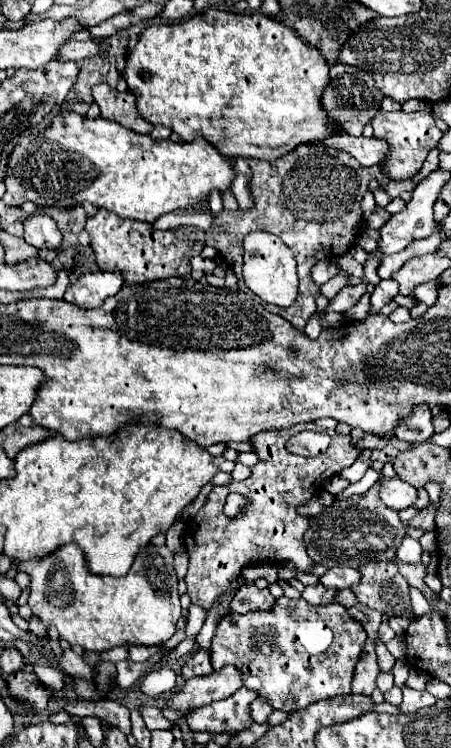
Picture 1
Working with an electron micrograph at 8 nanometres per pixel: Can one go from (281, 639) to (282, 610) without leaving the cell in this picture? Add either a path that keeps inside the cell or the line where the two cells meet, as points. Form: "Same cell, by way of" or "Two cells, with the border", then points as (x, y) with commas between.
Same cell, by way of (280, 625)

